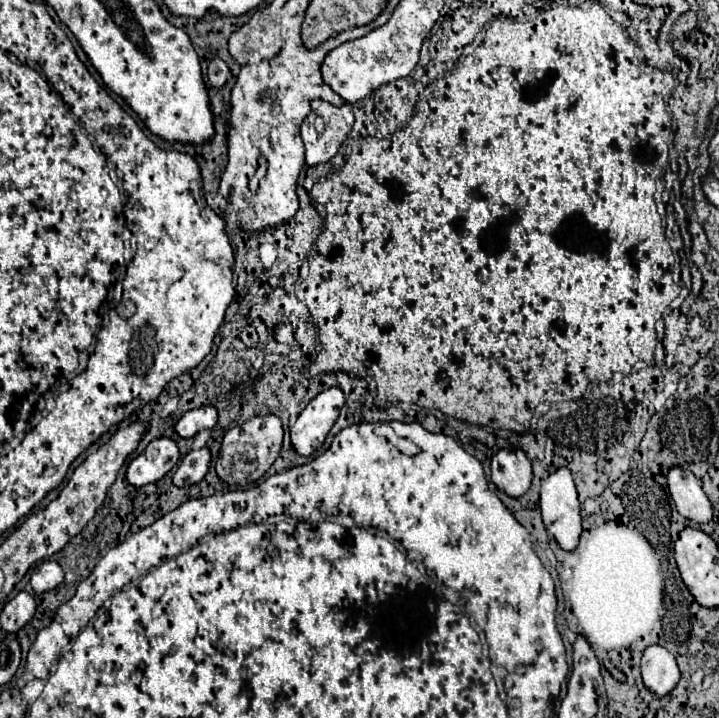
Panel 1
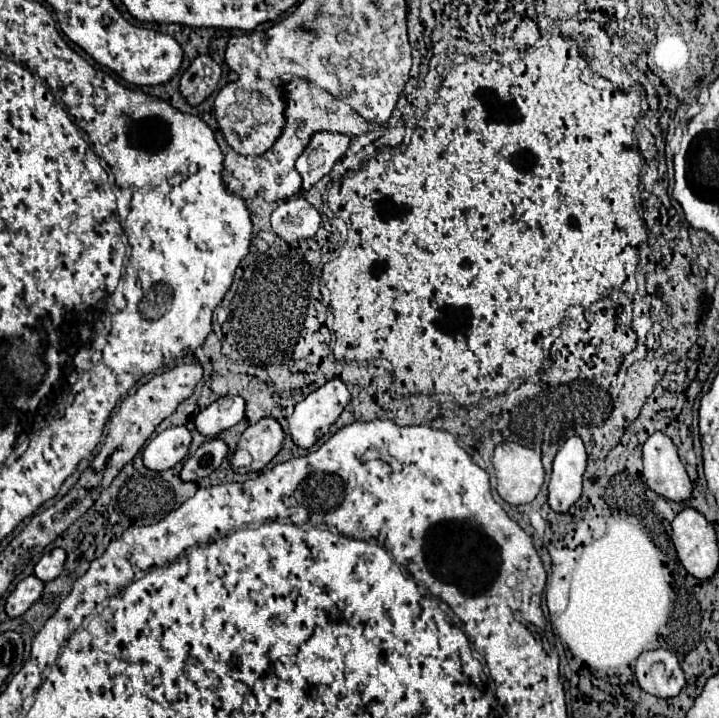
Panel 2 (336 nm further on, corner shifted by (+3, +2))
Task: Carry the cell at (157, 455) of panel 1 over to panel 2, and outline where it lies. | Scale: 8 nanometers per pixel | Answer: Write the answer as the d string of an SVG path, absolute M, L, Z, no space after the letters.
M171 426L157 434L143 450L143 464L149 470L163 472L179 464L189 450L191 434L185 426Z

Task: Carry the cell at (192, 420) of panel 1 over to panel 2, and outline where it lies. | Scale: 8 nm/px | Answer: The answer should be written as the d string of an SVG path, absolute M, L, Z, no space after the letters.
M223 396L197 414L195 428L203 436L213 438L221 430L227 430L237 422L241 422L243 414L245 414L245 400L241 396Z

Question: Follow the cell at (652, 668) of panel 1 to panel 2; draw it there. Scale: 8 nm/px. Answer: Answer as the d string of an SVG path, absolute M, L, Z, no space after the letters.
M647 650L637 658L639 686L657 698L675 698L685 686L685 674L679 660L669 650Z

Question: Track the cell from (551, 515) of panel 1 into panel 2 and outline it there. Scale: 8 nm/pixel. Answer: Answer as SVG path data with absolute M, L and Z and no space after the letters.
M571 436L553 460L553 474L549 480L549 506L565 514L581 496L581 478L587 464L587 452L581 438Z

